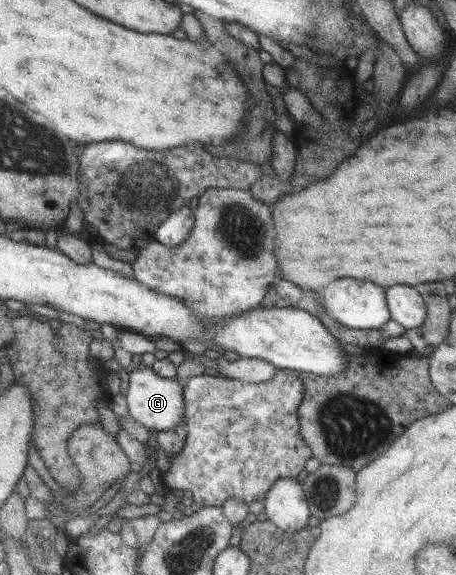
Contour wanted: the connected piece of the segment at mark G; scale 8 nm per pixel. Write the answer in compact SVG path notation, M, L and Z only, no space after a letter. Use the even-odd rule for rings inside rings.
M138 364L137 366L134 365L134 369L130 370L128 372L128 375L129 375L128 388L126 389L125 399L127 403L127 411L130 417L134 419L134 421L140 423L140 425L142 425L142 427L146 427L146 429L154 430L157 432L168 431L168 429L174 429L176 425L180 425L180 421L183 421L183 426L185 427L184 425L184 419L185 419L184 396L182 396L182 384L180 383L180 381L178 381L175 378L166 379L164 377L159 377L159 375L156 375L156 373L154 373L154 371L152 371L151 368L141 365L141 364Z

